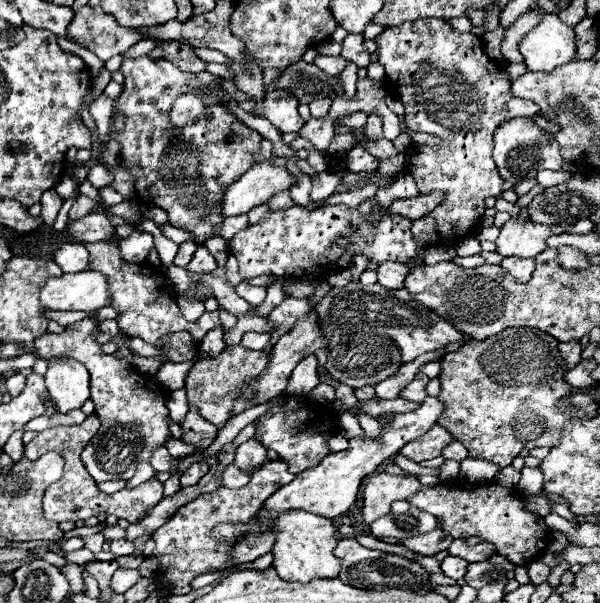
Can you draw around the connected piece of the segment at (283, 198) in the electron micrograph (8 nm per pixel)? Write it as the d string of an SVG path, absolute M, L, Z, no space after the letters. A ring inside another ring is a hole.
M286 190L286 192L274 194L274 196L268 200L268 206L270 206L270 210L280 210L280 208L294 206L294 200L290 198L290 194L288 194L288 190Z

